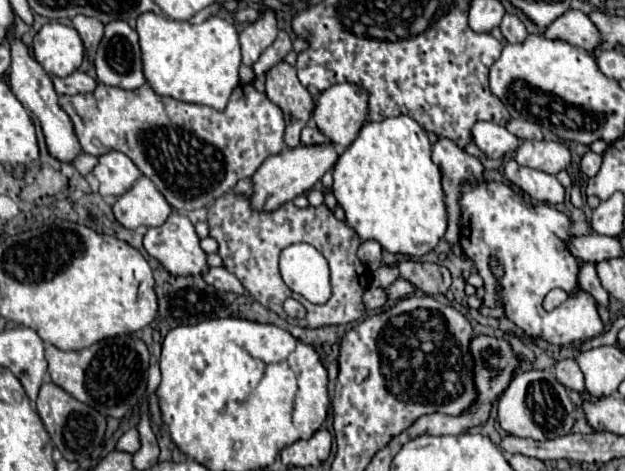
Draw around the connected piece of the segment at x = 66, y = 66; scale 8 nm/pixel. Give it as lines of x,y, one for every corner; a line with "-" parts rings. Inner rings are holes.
58,21
46,23
34,37
34,59
50,75
68,77
80,67
84,55
86,49
78,31

